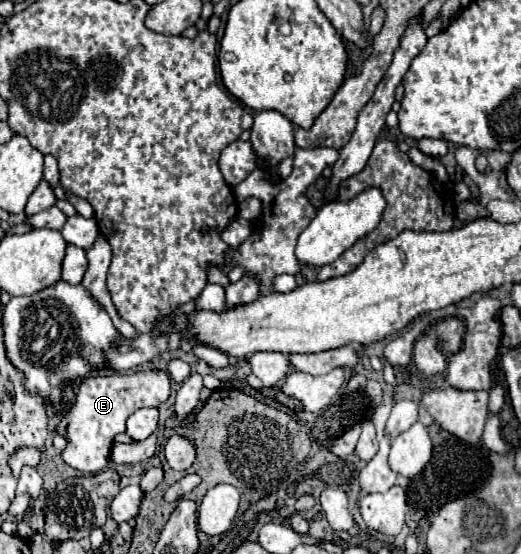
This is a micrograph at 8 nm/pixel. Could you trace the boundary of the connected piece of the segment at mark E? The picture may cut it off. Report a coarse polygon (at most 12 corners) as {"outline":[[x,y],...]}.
{"outline":[[167,372],[87,376],[59,422],[63,460],[107,466],[115,434],[163,404]]}

